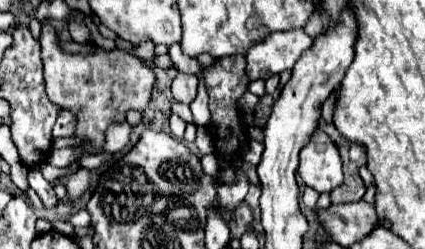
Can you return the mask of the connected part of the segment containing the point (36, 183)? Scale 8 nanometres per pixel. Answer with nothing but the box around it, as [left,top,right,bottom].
[29,172,59,208]

